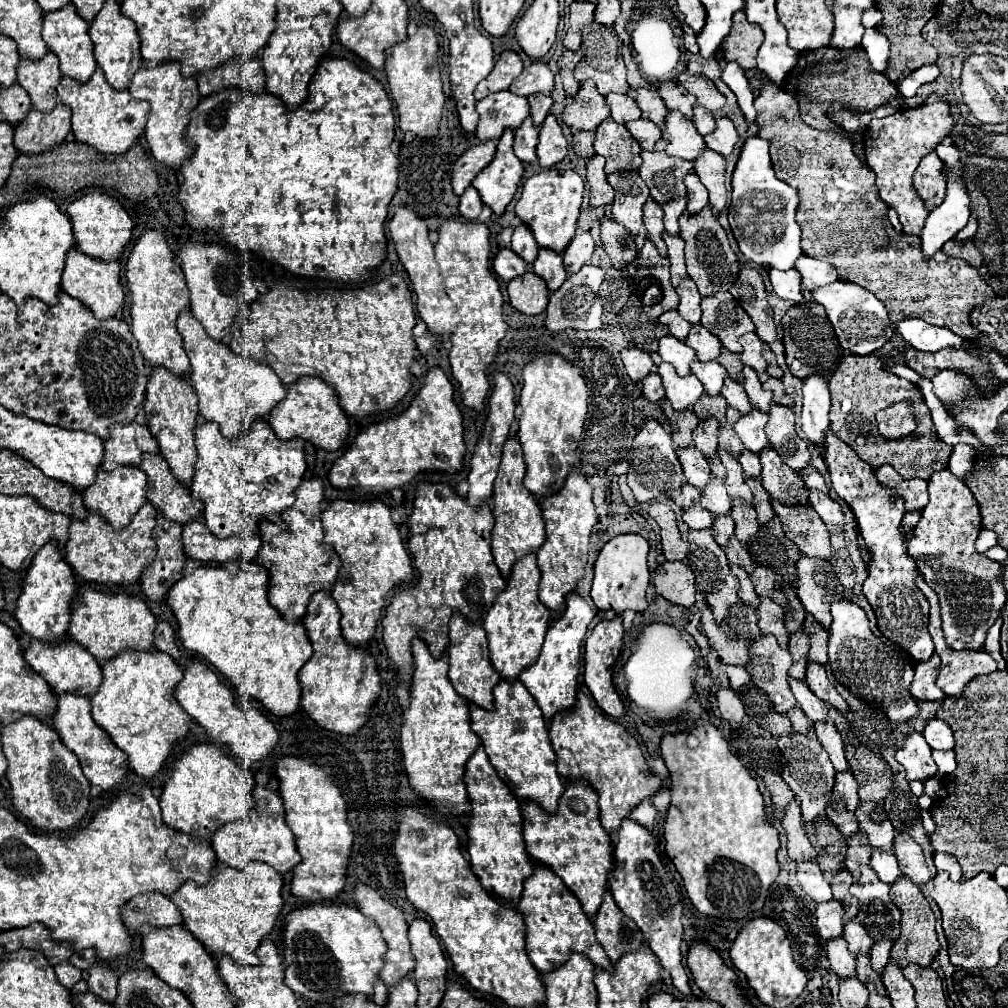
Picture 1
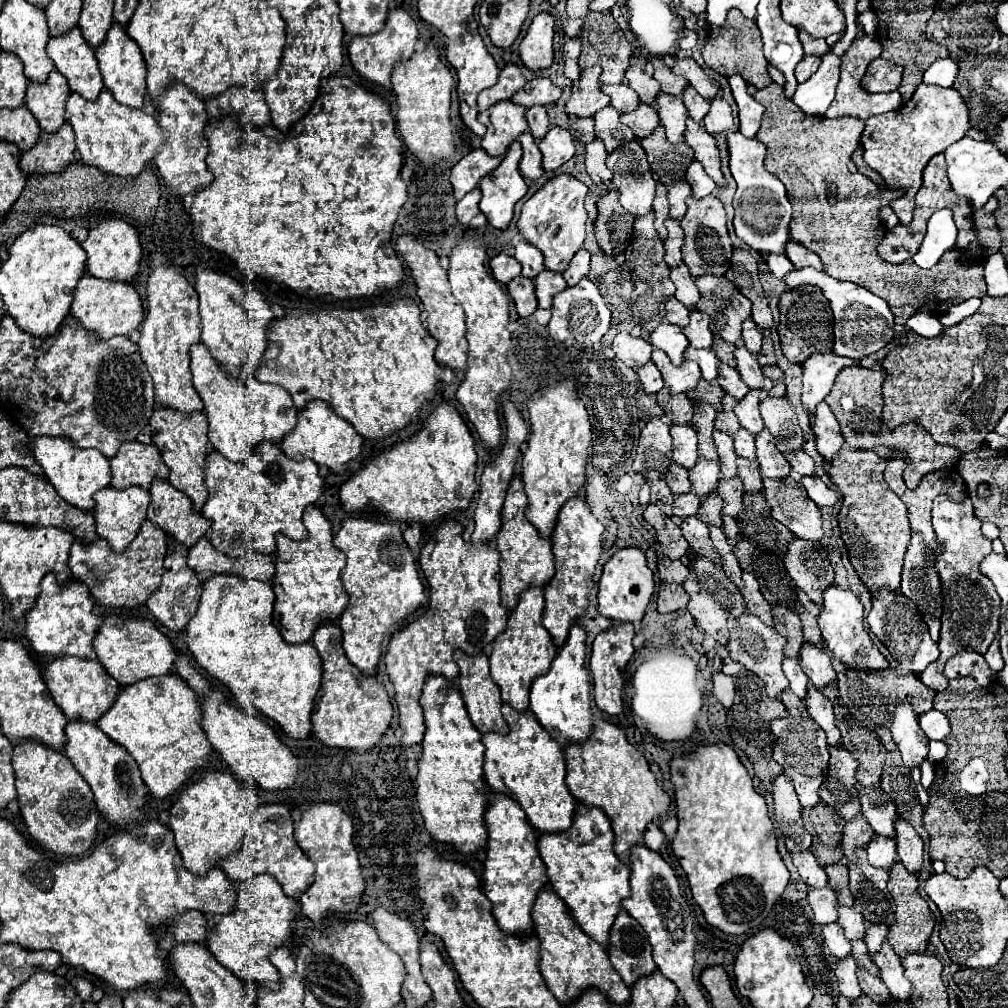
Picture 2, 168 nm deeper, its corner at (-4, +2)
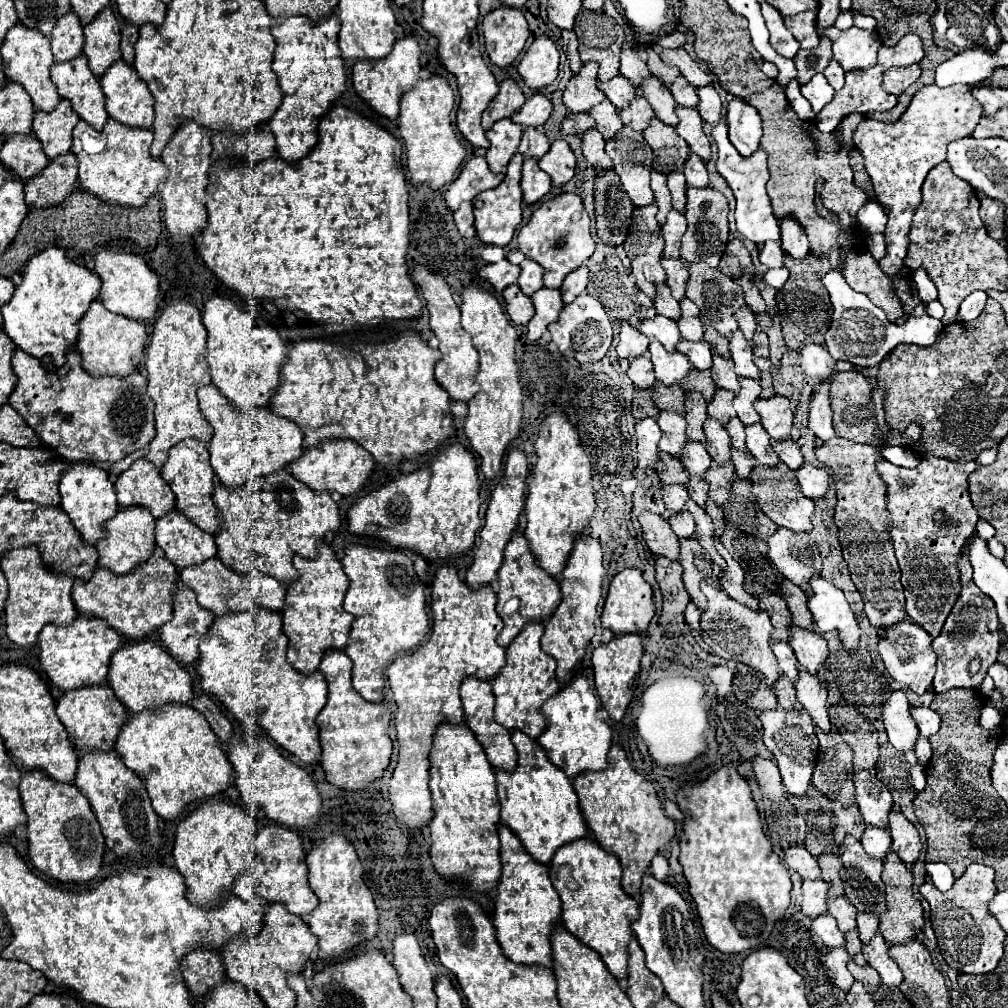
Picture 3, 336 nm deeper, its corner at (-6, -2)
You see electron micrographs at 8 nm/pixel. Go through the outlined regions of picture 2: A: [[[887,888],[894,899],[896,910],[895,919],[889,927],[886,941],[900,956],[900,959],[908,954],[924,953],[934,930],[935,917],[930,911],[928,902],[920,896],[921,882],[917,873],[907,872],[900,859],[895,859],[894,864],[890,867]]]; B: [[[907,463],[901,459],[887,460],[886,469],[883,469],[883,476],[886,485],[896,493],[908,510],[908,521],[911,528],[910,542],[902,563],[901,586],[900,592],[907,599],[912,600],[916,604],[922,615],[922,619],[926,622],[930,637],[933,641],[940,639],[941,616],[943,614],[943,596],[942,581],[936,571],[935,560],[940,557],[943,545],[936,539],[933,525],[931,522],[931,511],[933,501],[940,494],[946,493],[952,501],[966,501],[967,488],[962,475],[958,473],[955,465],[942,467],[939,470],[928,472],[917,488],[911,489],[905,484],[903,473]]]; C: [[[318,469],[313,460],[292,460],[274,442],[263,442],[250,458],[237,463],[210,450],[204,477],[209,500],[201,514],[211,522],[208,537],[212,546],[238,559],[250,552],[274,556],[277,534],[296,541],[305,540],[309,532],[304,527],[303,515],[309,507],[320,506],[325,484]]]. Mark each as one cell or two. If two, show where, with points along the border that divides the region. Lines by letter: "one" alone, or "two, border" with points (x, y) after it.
A: one
B: one
C: one

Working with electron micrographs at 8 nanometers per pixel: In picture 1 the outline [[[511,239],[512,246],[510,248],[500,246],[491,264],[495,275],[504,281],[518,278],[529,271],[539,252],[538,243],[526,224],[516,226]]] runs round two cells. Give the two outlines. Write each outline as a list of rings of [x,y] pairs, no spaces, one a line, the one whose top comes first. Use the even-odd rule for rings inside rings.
[[[519,224],[514,228],[514,234],[512,234],[511,239],[511,247],[514,252],[522,259],[525,259],[525,262],[531,266],[537,258],[539,247],[530,228],[526,224]]]
[[[512,247],[499,248],[491,264],[491,269],[495,275],[500,276],[504,281],[510,281],[518,276],[522,276],[525,272],[530,270],[529,263],[525,262],[518,254],[516,254]]]

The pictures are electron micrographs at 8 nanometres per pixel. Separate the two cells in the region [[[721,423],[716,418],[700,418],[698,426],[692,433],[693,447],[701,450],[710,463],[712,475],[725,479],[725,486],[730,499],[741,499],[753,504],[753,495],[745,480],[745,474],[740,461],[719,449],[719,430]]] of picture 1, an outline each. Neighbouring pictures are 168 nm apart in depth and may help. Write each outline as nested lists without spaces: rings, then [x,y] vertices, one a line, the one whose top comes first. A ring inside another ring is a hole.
[[[702,417],[700,418],[698,426],[694,429],[694,433],[692,433],[692,438],[694,441],[693,447],[701,450],[703,456],[708,460],[708,463],[710,463],[712,475],[725,479],[727,470],[724,468],[717,453],[719,449],[718,438],[721,425],[716,418],[705,419]]]
[[[721,449],[717,450],[720,461],[727,470],[725,486],[730,499],[741,499],[743,502],[753,504],[753,495],[745,480],[745,474],[740,461]]]

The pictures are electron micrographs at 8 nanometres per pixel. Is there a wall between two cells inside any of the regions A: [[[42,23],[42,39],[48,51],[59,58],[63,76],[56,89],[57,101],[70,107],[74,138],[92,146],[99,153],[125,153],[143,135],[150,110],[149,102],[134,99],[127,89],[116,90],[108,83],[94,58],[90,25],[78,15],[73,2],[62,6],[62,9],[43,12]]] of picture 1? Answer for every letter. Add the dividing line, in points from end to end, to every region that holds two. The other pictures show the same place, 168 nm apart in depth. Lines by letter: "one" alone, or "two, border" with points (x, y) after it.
A: two, border (97, 67), (85, 81), (63, 75)

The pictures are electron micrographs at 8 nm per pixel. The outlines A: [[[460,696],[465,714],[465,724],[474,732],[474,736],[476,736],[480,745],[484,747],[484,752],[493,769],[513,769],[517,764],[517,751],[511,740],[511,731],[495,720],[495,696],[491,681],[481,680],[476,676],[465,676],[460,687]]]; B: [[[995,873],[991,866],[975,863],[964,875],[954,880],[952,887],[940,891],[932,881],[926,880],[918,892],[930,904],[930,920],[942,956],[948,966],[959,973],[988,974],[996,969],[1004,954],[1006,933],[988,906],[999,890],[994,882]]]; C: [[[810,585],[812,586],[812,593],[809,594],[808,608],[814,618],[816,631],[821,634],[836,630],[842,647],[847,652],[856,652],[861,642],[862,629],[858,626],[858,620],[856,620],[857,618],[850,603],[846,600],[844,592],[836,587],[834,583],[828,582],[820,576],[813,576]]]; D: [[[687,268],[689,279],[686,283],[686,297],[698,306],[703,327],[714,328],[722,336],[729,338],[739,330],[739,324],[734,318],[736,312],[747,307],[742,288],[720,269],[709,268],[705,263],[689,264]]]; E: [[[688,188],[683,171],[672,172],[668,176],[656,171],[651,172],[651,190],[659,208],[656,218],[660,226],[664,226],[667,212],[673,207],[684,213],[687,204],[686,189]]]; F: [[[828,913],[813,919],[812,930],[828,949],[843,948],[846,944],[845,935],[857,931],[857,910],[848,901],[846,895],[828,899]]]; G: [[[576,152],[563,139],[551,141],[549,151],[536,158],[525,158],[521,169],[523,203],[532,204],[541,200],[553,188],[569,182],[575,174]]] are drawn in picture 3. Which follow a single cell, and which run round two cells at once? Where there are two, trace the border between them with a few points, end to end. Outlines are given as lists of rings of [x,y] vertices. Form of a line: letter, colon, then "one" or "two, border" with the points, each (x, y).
A: one
B: one
C: one
D: one
E: two, border (667, 176), (666, 187), (670, 194), (672, 207)
F: two, border (828, 913), (836, 921), (837, 928), (844, 935)
G: two, border (538, 159), (539, 167), (551, 180), (554, 187)

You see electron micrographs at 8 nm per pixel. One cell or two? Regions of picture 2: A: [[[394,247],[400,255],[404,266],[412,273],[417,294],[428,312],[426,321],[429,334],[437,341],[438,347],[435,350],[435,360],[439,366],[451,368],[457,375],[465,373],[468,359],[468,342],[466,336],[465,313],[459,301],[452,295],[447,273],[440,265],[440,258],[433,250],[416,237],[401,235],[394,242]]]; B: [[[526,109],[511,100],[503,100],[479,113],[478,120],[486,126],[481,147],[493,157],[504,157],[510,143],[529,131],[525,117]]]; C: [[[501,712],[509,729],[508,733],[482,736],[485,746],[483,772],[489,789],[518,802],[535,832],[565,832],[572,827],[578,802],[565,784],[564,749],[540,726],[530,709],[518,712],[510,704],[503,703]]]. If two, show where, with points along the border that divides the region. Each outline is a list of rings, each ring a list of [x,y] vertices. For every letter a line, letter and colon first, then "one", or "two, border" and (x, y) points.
A: one
B: one
C: one

